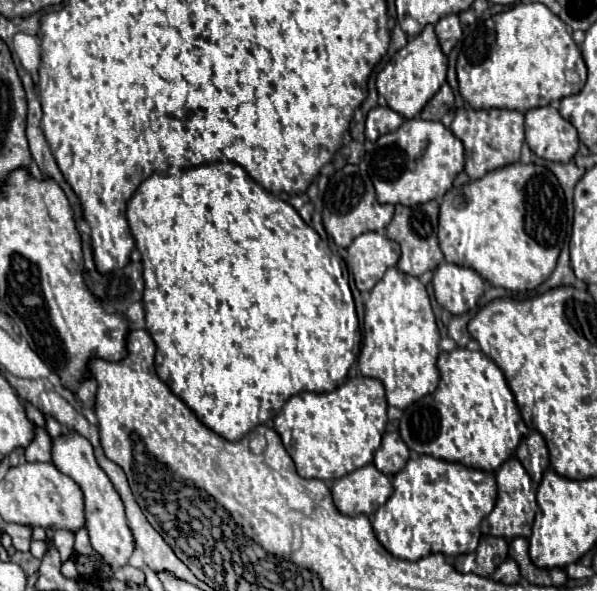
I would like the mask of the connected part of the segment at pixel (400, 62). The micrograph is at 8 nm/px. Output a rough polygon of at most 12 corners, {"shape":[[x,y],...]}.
{"shape":[[431,25],[377,75],[377,91],[413,119],[445,83]]}

